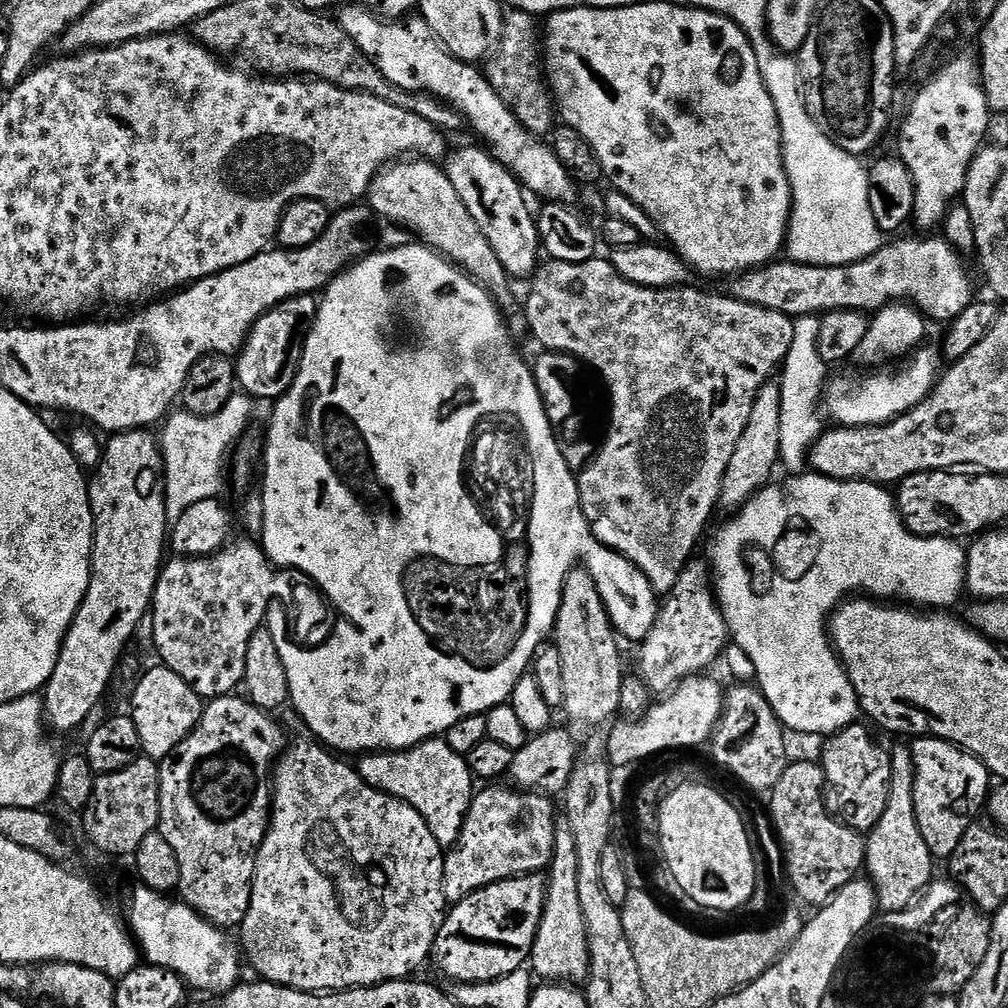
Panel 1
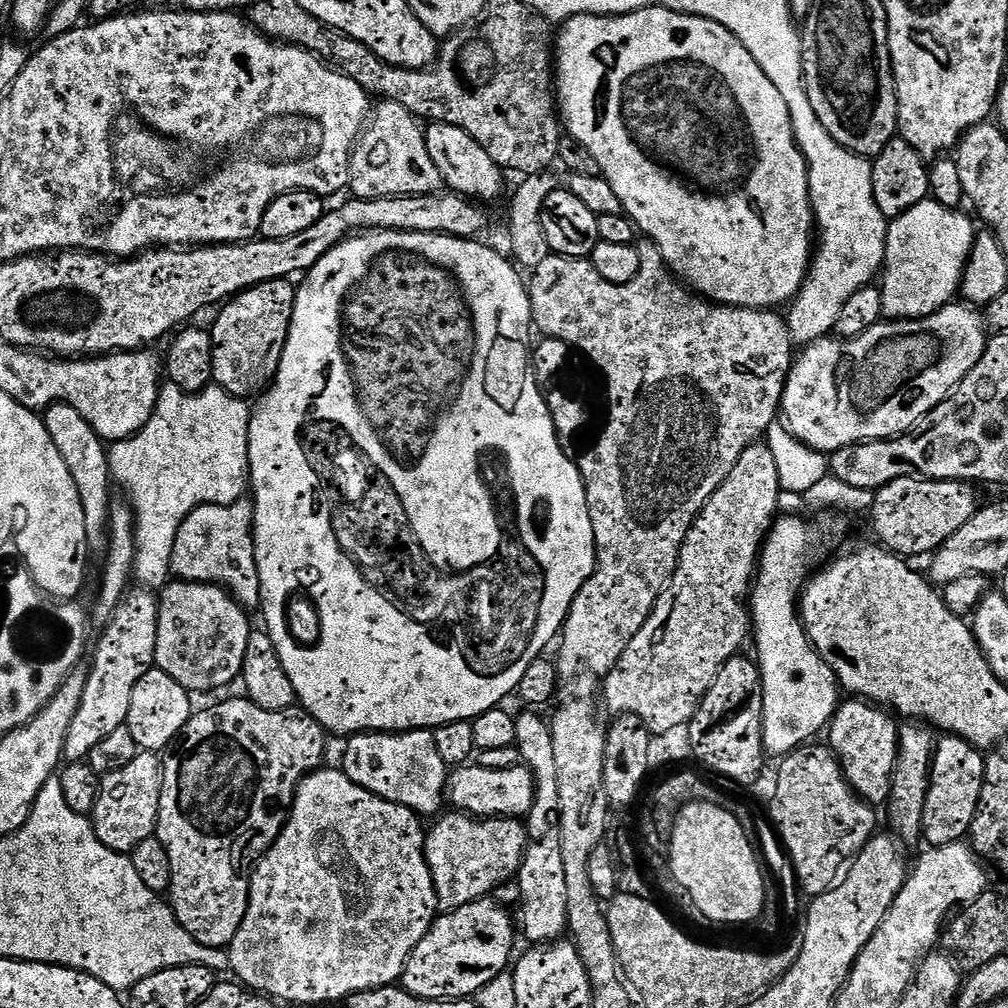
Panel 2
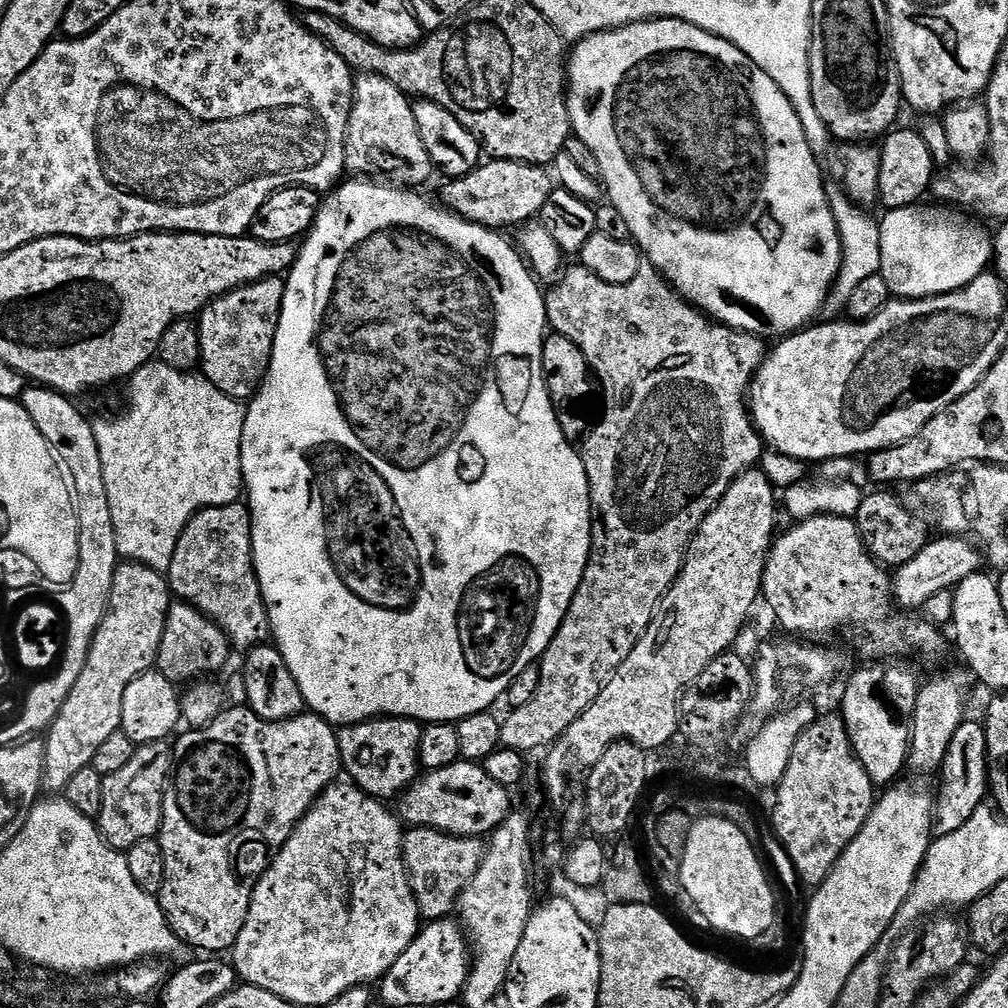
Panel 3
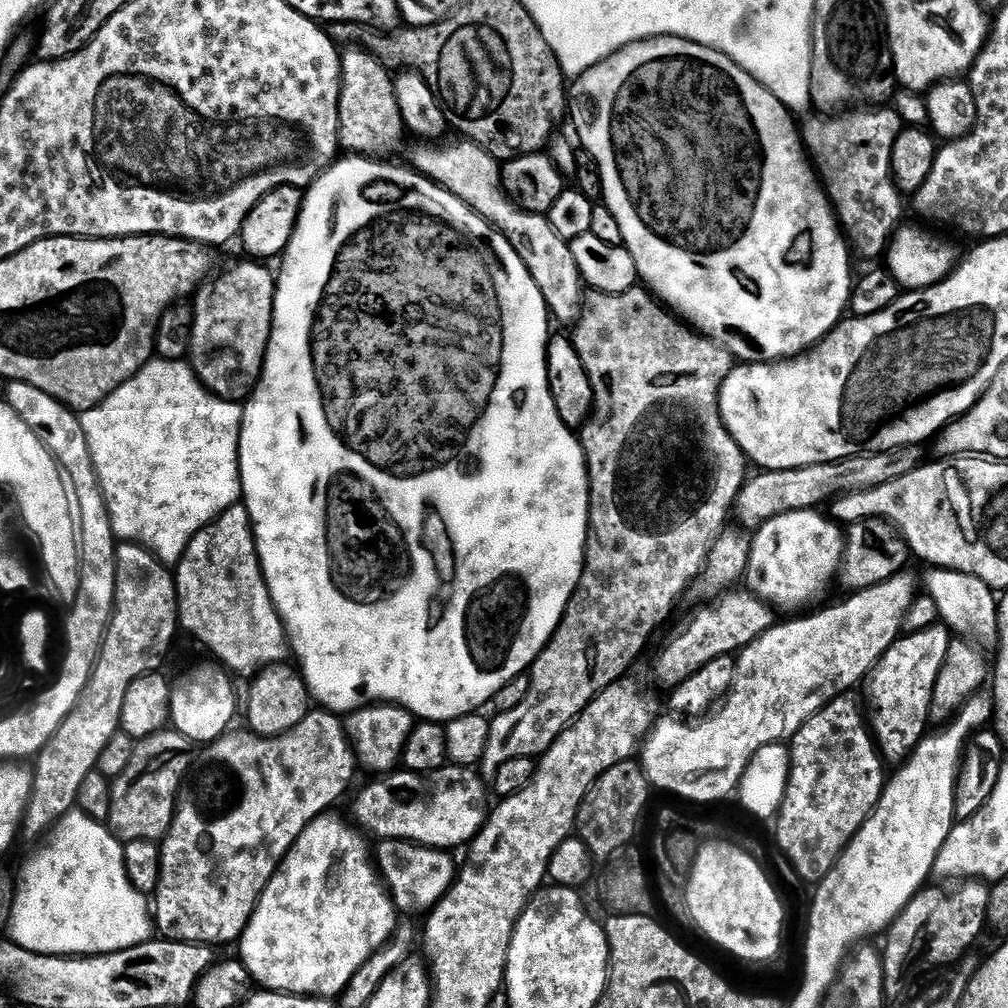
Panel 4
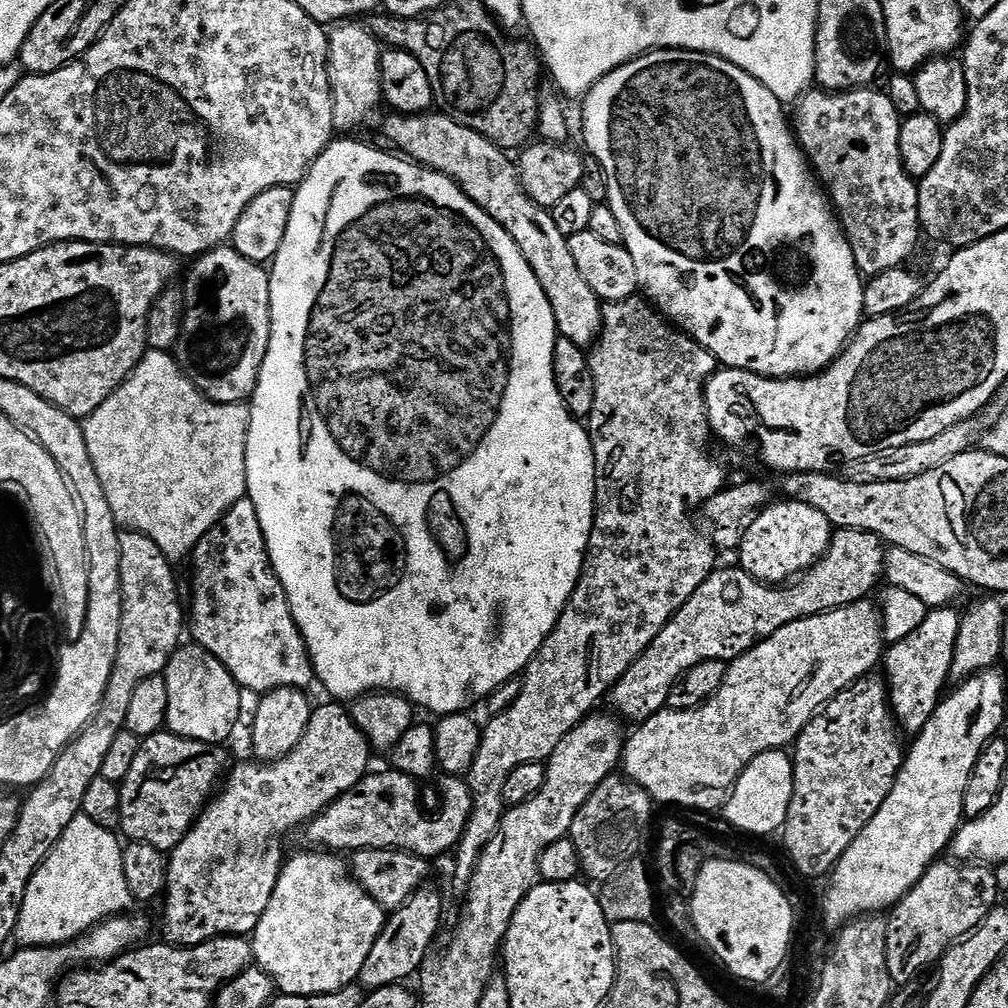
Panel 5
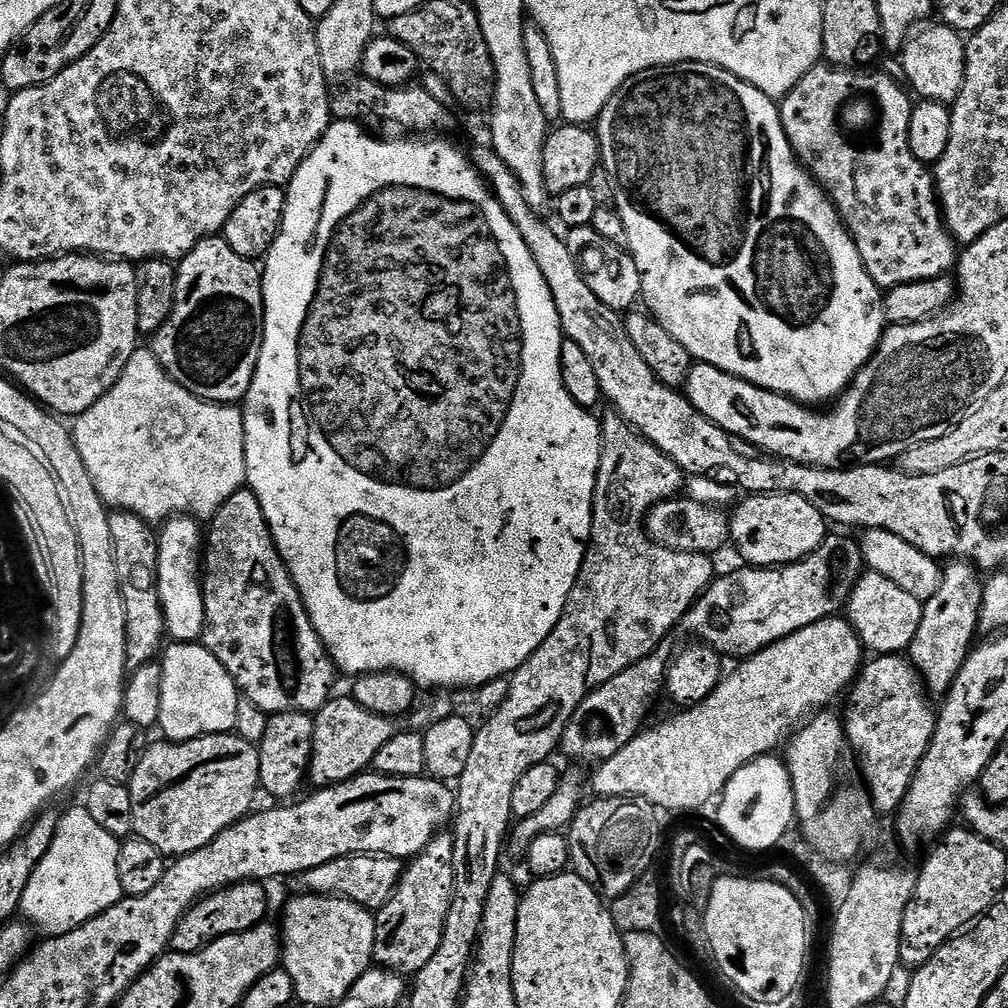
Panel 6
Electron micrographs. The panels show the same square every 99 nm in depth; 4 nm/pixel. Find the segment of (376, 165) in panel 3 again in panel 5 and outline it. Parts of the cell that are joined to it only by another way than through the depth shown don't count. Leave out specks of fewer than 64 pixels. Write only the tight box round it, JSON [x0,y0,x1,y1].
[328,22,381,133]

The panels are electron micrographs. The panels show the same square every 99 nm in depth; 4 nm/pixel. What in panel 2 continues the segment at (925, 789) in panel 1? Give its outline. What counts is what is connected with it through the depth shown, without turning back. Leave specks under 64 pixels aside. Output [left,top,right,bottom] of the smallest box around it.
[924,734,986,848]

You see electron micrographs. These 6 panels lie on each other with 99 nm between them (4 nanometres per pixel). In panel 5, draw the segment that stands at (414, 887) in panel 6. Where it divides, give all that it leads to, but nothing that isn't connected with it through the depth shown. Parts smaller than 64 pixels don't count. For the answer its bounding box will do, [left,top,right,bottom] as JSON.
[358,887,444,990]

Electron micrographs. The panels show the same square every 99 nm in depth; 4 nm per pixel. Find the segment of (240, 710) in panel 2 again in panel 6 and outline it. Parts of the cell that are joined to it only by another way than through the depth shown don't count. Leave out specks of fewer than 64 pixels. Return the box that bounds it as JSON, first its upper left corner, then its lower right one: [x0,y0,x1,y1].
[171,695,398,952]

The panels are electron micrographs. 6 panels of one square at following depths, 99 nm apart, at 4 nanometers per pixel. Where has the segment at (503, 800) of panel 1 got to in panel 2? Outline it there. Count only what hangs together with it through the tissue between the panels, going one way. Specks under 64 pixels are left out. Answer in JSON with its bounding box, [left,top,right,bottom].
[426,810,528,909]

